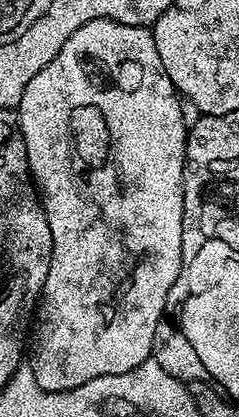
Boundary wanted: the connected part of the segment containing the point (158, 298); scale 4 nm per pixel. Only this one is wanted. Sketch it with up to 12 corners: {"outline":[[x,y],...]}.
{"outline":[[149,28],[23,90],[48,392],[153,355],[187,129]]}

